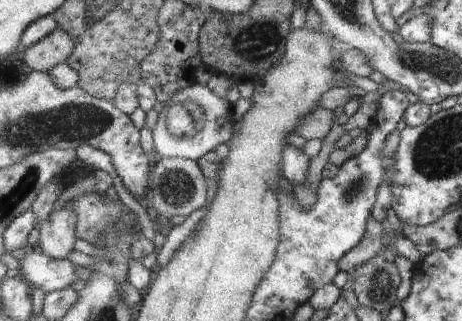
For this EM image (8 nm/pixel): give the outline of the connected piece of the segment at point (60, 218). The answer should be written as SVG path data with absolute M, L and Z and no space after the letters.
M65 205L59 212L53 212L48 220L42 223L40 229L40 241L38 248L43 253L50 255L54 260L68 260L71 257L71 253L75 251L75 245L77 245L78 237L78 215L69 205Z

